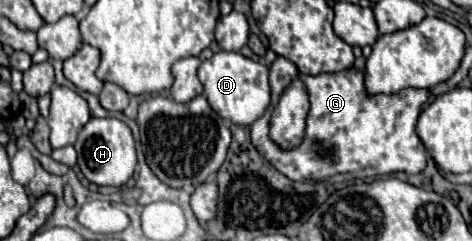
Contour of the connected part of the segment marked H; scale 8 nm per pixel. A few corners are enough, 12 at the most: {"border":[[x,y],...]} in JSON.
{"border":[[92,117],[74,149],[84,177],[128,183],[134,137],[120,119]]}

